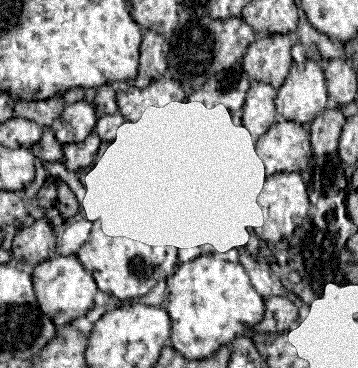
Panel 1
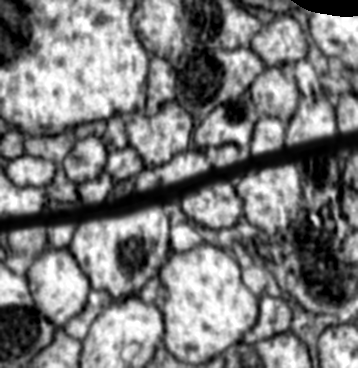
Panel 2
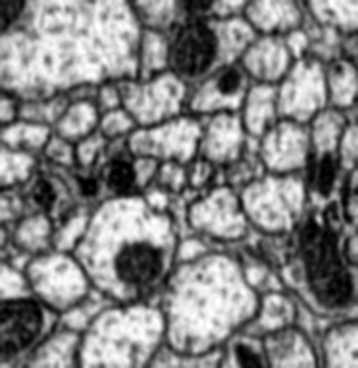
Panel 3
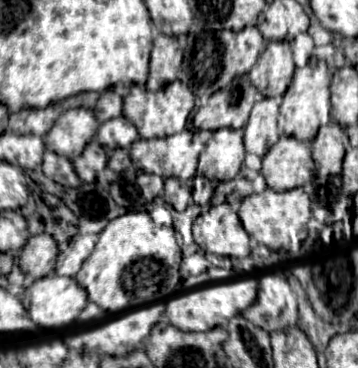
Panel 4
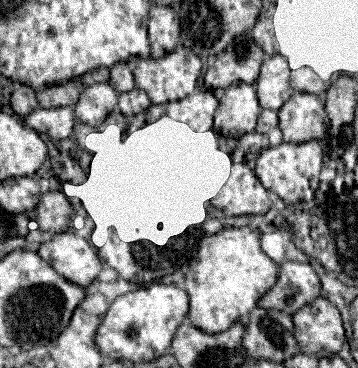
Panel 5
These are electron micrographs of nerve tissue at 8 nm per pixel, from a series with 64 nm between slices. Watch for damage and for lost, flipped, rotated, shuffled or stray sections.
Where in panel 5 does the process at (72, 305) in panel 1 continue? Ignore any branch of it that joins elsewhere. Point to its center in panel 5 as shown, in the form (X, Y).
(75, 259)

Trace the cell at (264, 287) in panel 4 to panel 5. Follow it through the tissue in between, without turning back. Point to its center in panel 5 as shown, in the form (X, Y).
(298, 284)

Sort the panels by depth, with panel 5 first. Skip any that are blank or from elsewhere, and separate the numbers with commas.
5, 4, 3, 2, 1

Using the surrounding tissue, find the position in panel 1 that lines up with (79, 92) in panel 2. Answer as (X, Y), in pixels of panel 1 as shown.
(71, 61)

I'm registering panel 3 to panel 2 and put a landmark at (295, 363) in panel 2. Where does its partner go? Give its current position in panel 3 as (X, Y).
(300, 359)

